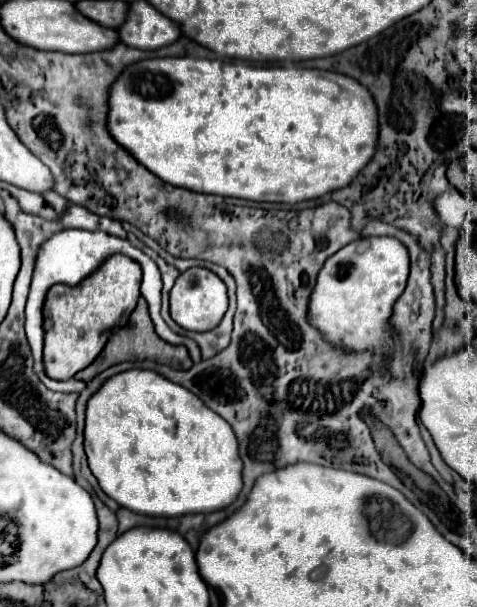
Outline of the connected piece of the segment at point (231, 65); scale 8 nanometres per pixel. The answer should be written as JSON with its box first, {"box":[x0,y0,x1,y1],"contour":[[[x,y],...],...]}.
{"box":[107,58,377,204],"contour":[[[153,58],[131,64],[111,86],[107,126],[147,170],[173,186],[253,202],[295,204],[349,186],[377,150],[377,104],[355,78],[315,68],[254,66],[242,60]]]}

